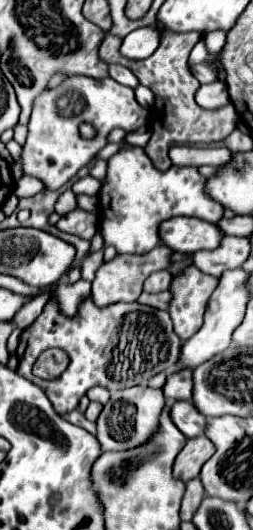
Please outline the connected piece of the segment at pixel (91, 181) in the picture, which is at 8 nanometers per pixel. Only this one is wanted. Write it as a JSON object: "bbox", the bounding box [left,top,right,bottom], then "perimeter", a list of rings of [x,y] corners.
{"bbox":[72,176,100,196],"perimeter":[[[84,176],[80,178],[74,186],[72,186],[74,194],[86,194],[86,196],[96,196],[98,190],[100,190],[100,180],[96,178],[90,178],[90,176]]]}

